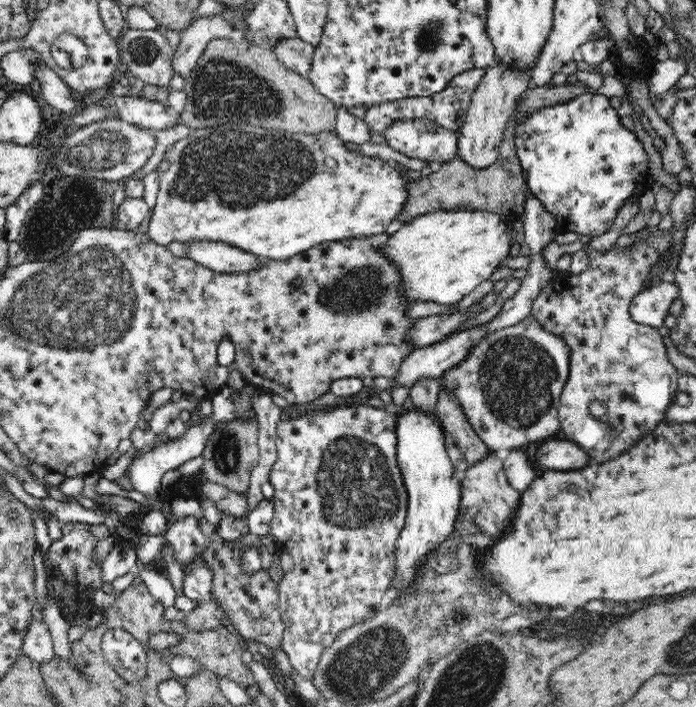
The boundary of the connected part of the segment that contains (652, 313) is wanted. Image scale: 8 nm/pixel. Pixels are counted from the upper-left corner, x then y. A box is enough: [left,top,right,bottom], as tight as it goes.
[628,282,679,328]

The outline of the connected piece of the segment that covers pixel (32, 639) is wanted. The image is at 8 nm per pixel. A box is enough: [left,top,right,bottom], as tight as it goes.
[22,618,55,665]

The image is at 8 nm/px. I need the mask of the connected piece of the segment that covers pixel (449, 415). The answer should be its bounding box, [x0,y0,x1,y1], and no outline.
[436,379,488,465]

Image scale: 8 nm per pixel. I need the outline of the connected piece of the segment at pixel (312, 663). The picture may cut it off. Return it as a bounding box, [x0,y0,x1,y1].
[268,403,408,678]

